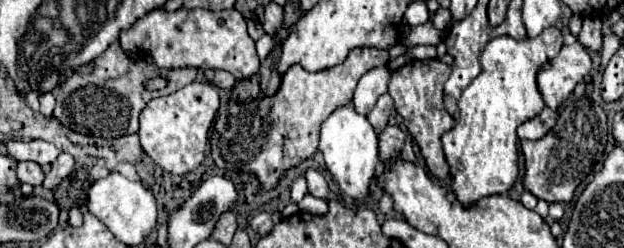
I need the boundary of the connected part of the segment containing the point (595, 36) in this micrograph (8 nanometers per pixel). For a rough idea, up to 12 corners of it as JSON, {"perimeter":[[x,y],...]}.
{"perimeter":[[585,17],[577,37],[587,49],[601,53],[601,21]]}

